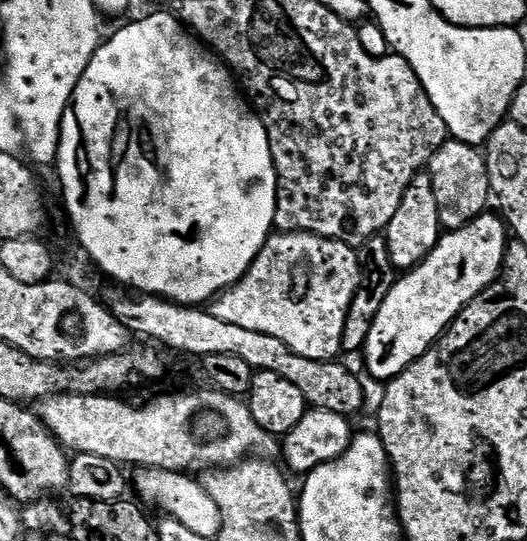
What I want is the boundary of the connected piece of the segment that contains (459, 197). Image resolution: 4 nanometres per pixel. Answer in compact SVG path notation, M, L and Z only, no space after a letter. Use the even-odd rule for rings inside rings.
M450 138L431 158L428 173L443 229L449 231L464 227L487 209L491 177L483 153L477 147Z

